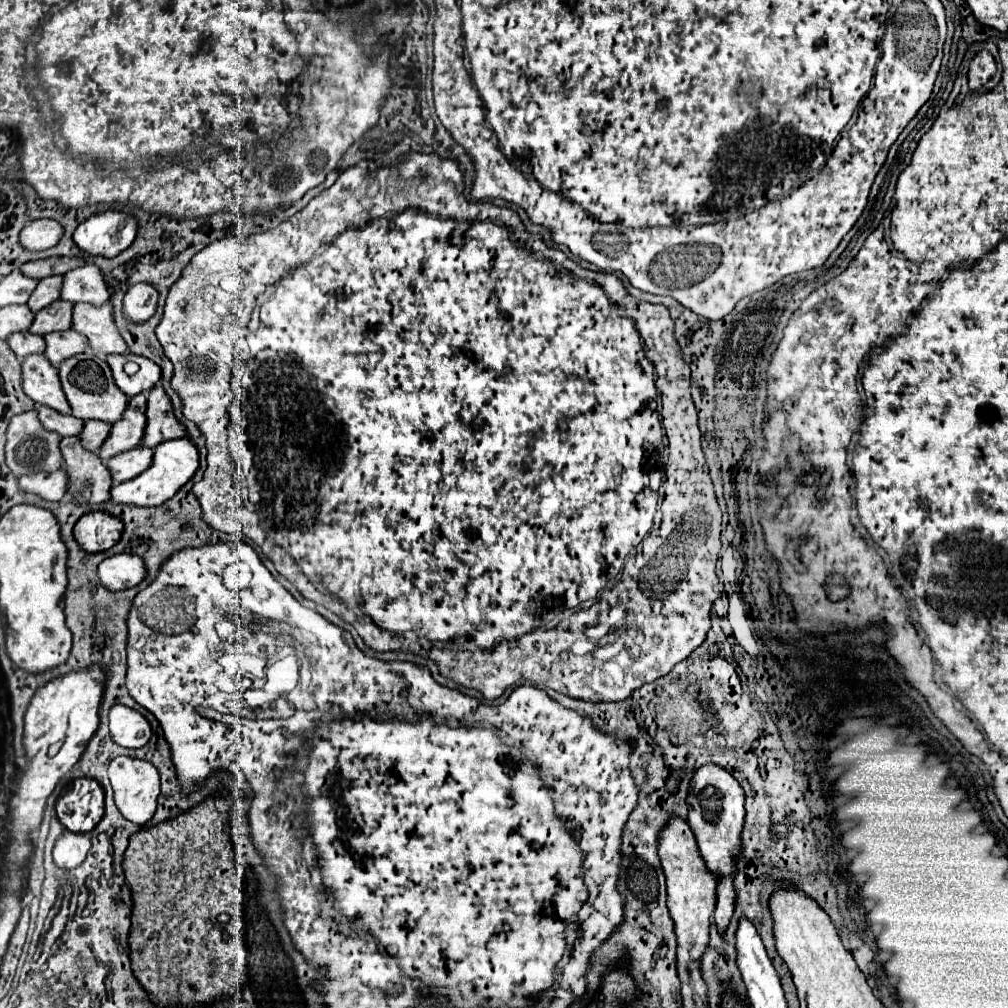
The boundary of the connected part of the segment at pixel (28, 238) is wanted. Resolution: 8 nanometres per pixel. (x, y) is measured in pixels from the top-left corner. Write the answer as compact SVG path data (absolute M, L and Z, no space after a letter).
M37 219L23 227L23 231L19 233L19 243L27 251L45 251L57 245L61 235L63 235L63 227L57 221Z

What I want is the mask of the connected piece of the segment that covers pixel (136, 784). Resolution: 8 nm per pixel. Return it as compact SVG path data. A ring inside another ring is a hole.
M115 757L109 763L109 781L115 791L115 805L125 815L125 819L143 825L153 817L159 797L159 775L149 761L135 757Z

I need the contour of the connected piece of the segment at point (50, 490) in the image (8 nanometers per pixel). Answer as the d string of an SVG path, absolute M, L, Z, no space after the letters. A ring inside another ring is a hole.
M61 469L55 473L33 473L19 479L21 491L33 493L47 501L59 501L67 491L65 487L67 487L67 475Z

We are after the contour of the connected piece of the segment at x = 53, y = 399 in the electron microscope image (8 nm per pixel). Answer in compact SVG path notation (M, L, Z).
M31 355L23 361L23 391L39 405L47 405L59 413L71 413L67 397L61 389L57 369L43 355Z

